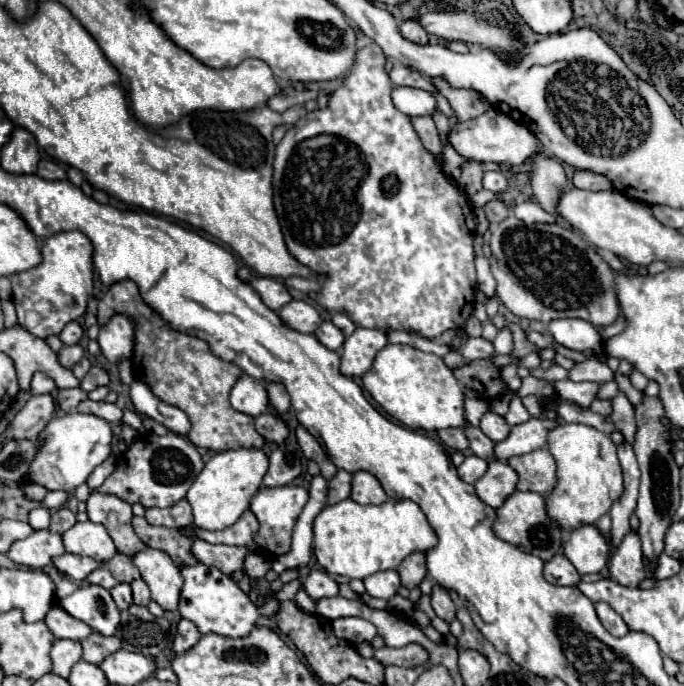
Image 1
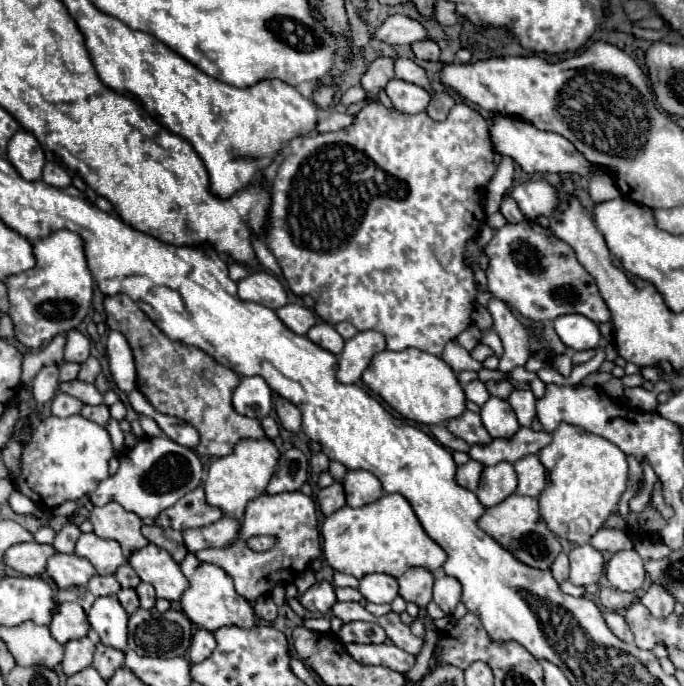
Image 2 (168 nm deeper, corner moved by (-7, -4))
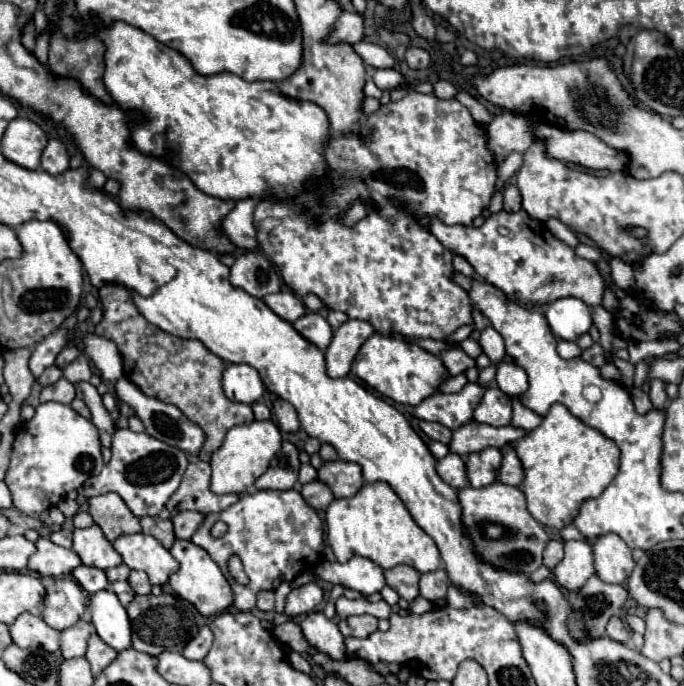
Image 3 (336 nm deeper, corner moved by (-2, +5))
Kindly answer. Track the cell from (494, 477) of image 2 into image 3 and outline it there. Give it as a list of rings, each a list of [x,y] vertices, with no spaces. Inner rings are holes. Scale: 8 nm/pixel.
[[[495,447],[467,455],[465,465],[467,465],[467,475],[469,475],[471,487],[481,489],[481,487],[495,483],[499,477],[501,461],[503,461],[503,455]]]

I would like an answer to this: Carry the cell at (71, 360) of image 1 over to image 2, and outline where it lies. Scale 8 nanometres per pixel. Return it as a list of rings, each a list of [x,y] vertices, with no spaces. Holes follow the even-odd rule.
[[[60,362],[58,364],[60,368],[60,382],[70,382],[70,380],[76,380],[78,376],[78,370],[80,370],[80,364],[74,364],[74,362]]]

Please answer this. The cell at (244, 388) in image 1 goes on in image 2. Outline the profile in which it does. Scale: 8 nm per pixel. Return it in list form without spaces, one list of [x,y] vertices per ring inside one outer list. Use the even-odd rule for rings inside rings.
[[[260,376],[240,378],[232,396],[232,406],[238,414],[260,420],[272,410],[272,390]]]

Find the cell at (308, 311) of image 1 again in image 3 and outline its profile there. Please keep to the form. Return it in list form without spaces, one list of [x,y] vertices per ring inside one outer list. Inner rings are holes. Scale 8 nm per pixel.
[[[281,291],[281,293],[267,295],[267,297],[263,297],[263,301],[273,313],[277,313],[281,319],[285,319],[289,323],[295,323],[307,311],[301,297],[297,297],[291,291]]]

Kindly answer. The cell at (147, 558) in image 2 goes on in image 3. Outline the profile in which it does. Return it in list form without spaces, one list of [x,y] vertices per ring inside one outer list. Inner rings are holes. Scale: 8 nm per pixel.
[[[123,535],[113,541],[113,547],[121,553],[123,563],[129,569],[145,571],[151,585],[165,585],[179,569],[179,563],[173,559],[173,555],[151,535]]]

